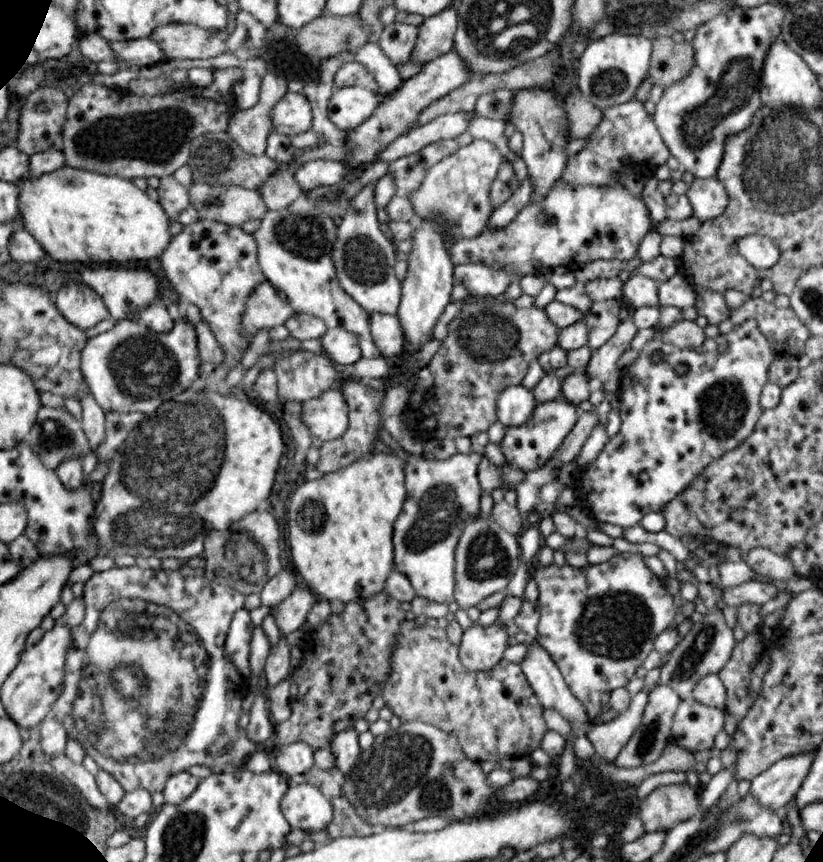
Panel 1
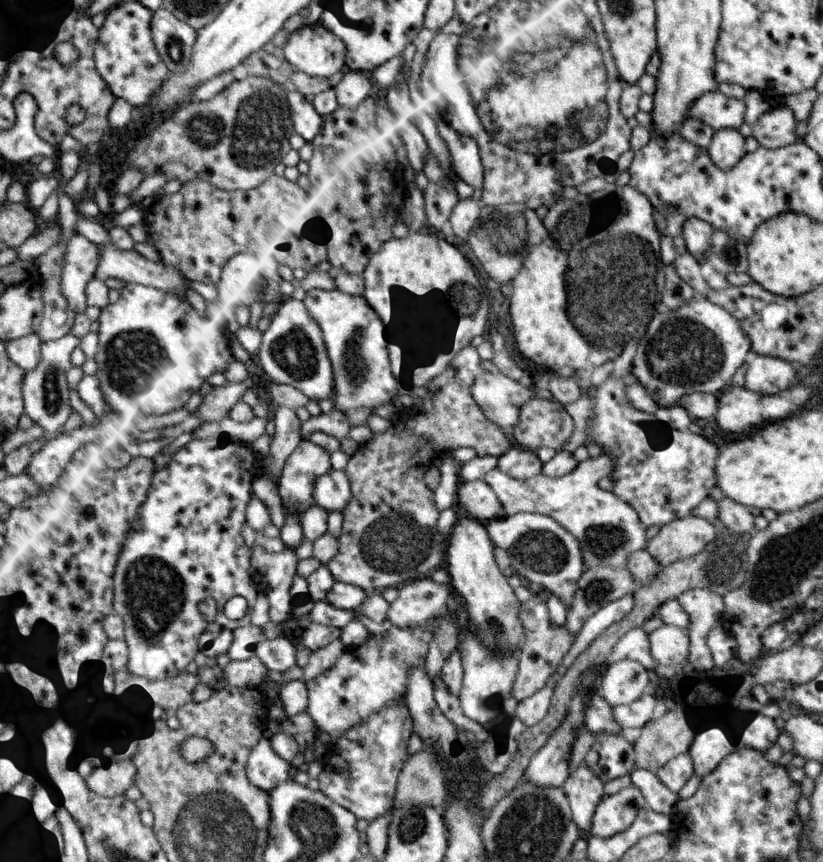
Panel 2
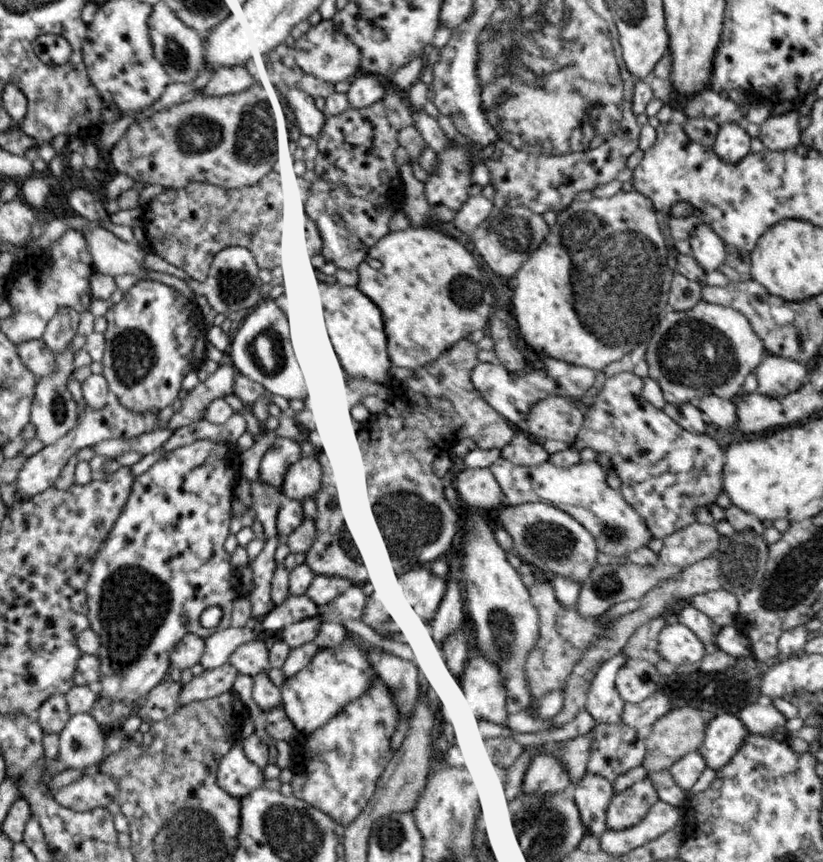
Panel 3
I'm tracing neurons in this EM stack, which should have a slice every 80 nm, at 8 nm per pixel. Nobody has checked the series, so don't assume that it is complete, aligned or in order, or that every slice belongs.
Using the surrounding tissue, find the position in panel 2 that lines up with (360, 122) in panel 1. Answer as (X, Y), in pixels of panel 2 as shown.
(609, 673)

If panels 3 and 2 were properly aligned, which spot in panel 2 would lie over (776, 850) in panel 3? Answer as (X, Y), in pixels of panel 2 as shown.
(759, 854)

